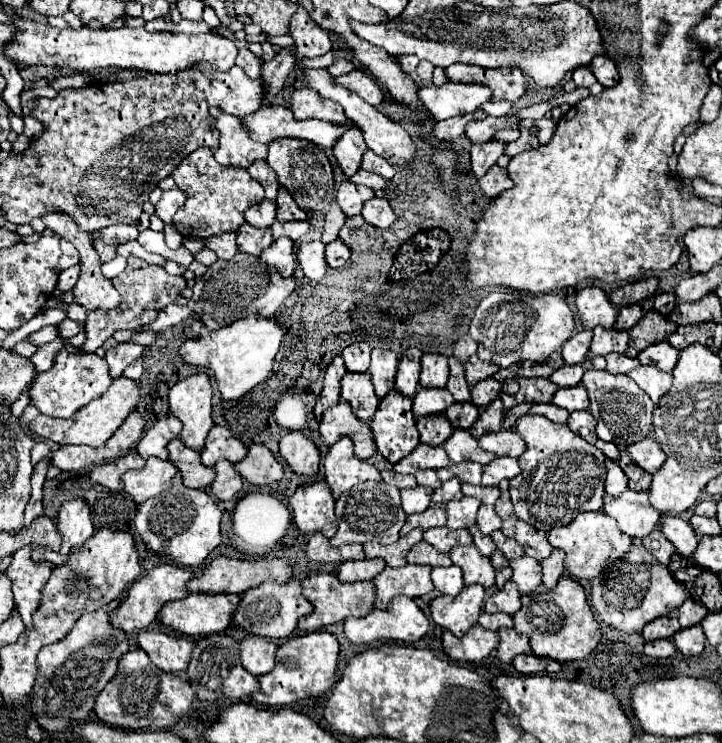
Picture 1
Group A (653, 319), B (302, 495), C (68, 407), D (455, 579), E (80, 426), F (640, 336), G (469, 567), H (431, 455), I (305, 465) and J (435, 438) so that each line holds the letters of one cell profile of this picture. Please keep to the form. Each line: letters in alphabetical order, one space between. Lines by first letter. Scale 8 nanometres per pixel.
A F
B
C
D
E
G
H
I
J

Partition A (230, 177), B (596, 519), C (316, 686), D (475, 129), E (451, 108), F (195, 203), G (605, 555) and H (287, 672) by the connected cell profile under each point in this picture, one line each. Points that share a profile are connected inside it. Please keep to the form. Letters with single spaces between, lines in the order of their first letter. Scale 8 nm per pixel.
A F
B G
C H
D
E

